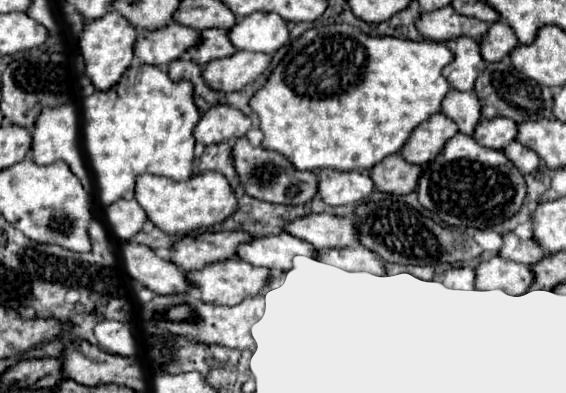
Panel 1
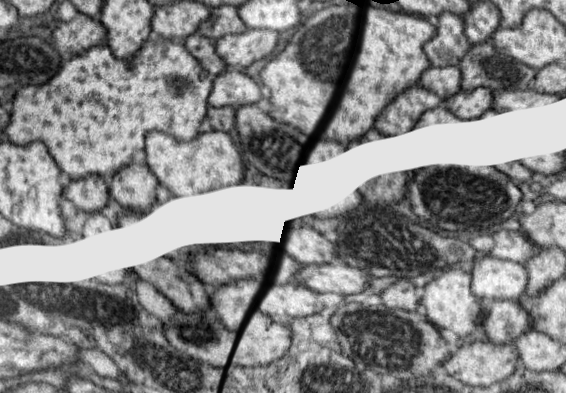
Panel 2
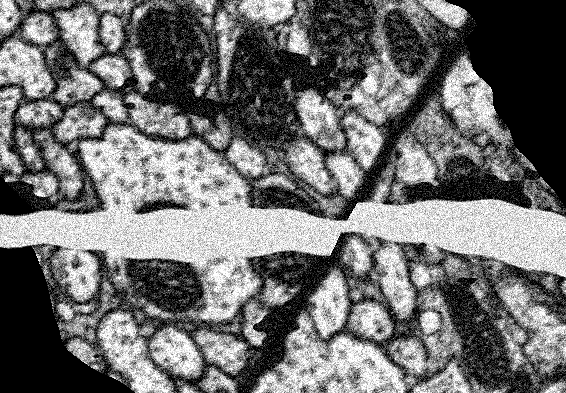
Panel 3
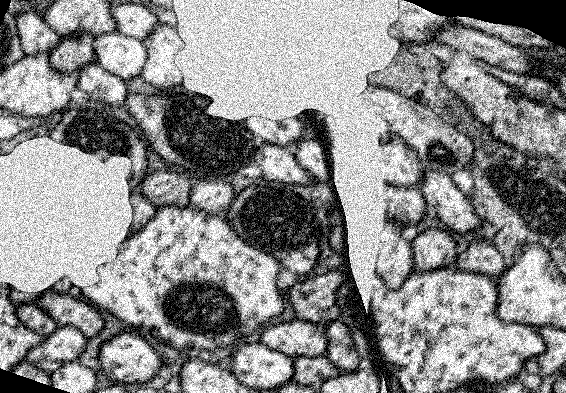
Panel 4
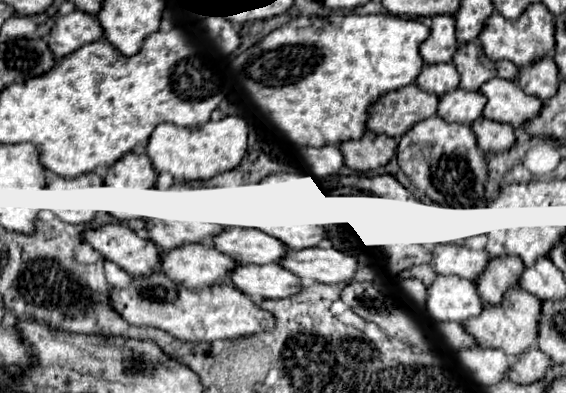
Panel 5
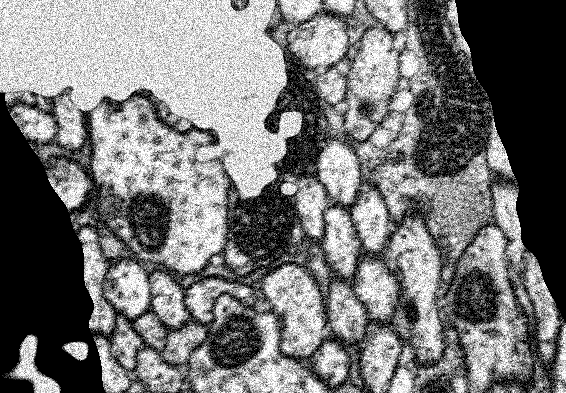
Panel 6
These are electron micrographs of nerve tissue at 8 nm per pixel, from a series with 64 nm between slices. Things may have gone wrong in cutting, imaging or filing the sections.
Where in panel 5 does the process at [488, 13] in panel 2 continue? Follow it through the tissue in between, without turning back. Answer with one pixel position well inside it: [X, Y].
[477, 7]

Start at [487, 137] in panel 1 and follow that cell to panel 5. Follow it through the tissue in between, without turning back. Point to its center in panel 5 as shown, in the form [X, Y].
[456, 106]

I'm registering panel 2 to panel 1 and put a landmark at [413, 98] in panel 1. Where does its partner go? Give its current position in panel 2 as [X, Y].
[398, 73]

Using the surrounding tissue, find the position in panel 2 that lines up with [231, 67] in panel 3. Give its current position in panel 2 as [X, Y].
[411, 234]

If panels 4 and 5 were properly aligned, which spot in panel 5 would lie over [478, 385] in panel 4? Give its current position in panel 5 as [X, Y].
[39, 78]

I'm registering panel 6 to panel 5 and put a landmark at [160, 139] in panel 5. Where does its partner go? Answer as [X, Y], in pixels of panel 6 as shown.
[297, 342]

